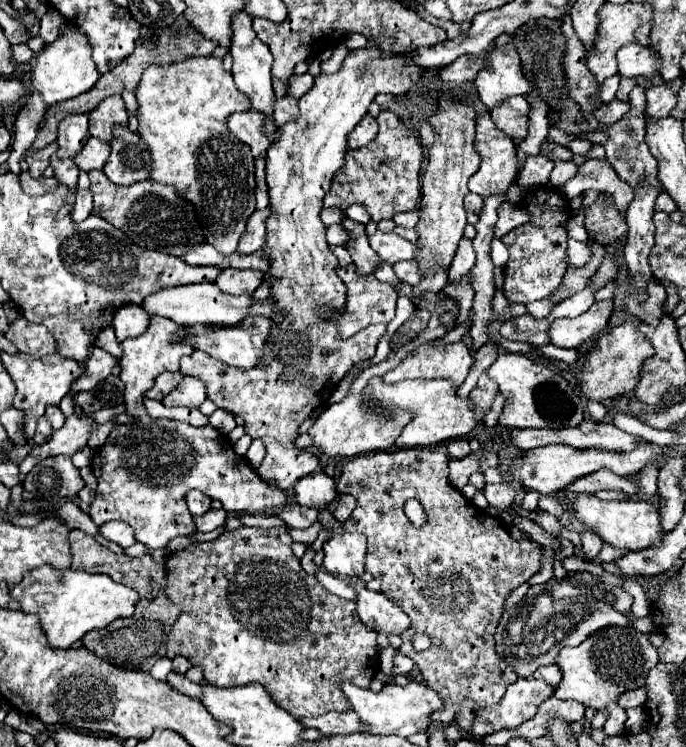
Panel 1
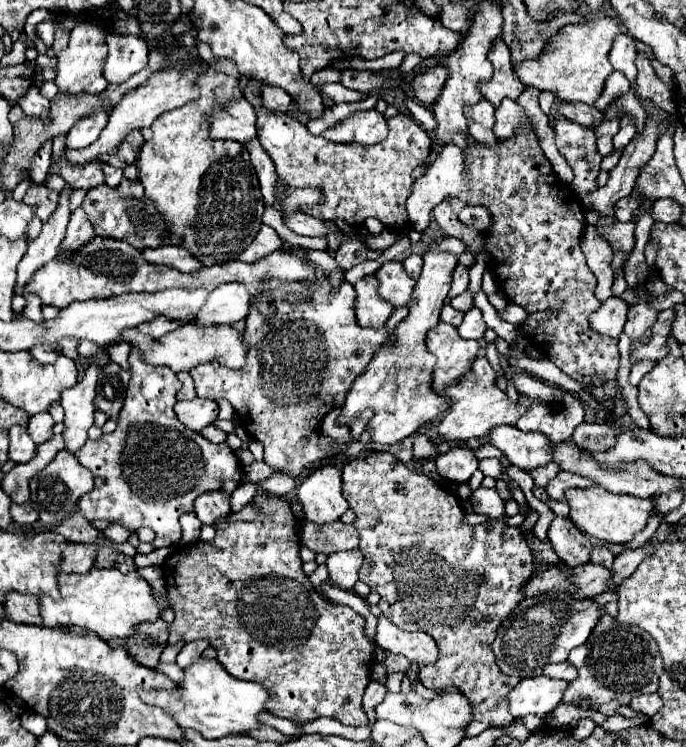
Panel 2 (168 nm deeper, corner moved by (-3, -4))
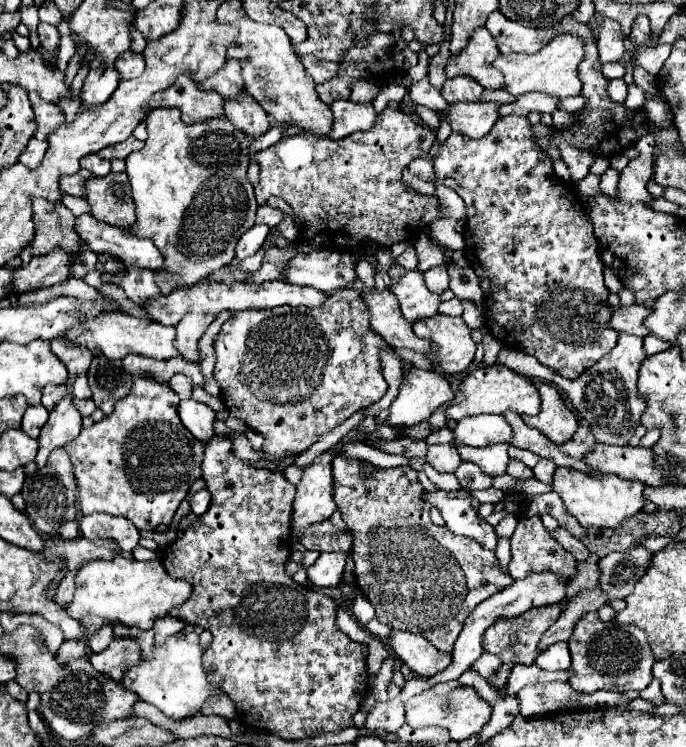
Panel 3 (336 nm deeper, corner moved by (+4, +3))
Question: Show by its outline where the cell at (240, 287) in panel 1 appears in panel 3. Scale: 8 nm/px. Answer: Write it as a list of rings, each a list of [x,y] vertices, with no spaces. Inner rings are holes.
[[[201,312],[201,314],[187,314],[177,324],[177,344],[183,352],[183,358],[189,362],[199,362],[199,338],[205,334],[207,326],[217,318],[217,314]]]

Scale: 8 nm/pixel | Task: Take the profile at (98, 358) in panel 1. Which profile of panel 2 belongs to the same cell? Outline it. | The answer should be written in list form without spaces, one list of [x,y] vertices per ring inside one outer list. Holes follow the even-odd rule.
[[[90,365],[84,371],[82,381],[74,387],[62,391],[60,405],[64,407],[64,431],[62,437],[66,439],[66,449],[76,453],[88,439],[88,429],[94,425],[94,397],[96,397],[96,379],[100,369]]]

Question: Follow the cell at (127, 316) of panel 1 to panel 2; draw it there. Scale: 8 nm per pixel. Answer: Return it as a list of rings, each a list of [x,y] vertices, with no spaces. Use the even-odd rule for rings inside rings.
[[[156,315],[150,323],[142,323],[142,325],[138,325],[138,331],[142,331],[142,333],[148,333],[148,335],[152,335],[154,339],[158,339],[158,337],[162,337],[162,335],[166,335],[168,331],[172,331],[172,329],[176,329],[176,327],[180,327],[182,323],[190,323],[192,319],[184,319],[184,321],[180,321],[180,319],[162,319],[162,315]]]

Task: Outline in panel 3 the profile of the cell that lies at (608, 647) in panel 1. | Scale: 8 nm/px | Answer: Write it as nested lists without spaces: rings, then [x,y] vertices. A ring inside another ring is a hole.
[[[587,612],[577,624],[569,638],[571,650],[571,670],[573,676],[569,684],[573,690],[597,692],[597,690],[643,690],[653,680],[651,666],[655,662],[647,632],[633,624],[619,626],[613,622],[603,622],[597,612]]]

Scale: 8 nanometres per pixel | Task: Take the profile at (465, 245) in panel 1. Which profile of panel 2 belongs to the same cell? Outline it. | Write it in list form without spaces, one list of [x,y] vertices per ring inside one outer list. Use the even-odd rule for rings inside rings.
[[[458,265],[458,267],[454,267],[454,271],[452,271],[452,283],[450,283],[450,293],[448,293],[448,297],[452,299],[452,297],[460,295],[462,291],[466,291],[466,287],[468,287],[468,267]]]

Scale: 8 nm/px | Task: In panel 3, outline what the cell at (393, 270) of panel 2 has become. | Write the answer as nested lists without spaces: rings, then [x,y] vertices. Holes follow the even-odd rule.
[[[405,270],[397,278],[397,282],[393,282],[389,286],[389,290],[399,298],[401,314],[409,322],[437,314],[437,306],[441,300],[437,294],[427,290],[425,280],[423,280],[423,272]]]

